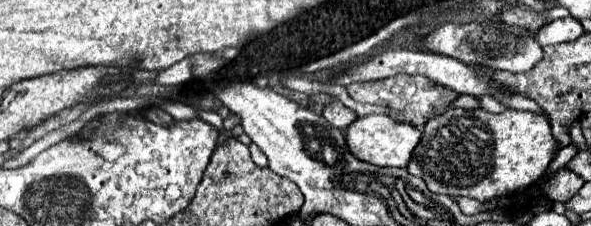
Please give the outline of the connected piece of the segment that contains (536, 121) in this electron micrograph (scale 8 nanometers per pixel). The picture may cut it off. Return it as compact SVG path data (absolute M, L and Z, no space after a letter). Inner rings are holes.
M451 109L445 115L427 121L421 141L407 163L407 171L421 177L437 195L463 195L477 201L489 201L517 195L535 183L549 167L555 147L557 141L543 115L515 109L507 109L499 115L485 109Z

